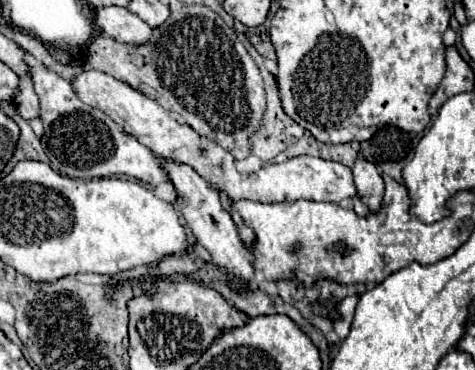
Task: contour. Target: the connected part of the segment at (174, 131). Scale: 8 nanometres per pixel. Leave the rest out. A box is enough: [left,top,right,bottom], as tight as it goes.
[72,71,356,203]

